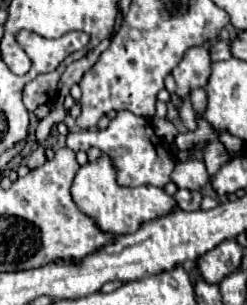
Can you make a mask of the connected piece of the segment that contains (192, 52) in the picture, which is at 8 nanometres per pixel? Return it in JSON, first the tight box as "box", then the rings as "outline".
{"box":[172,45,212,97],"outline":[[[202,45],[190,47],[182,61],[174,67],[172,75],[178,85],[178,95],[186,97],[192,89],[204,87],[208,83],[208,77],[212,73],[212,61],[210,61],[210,51]]]}

